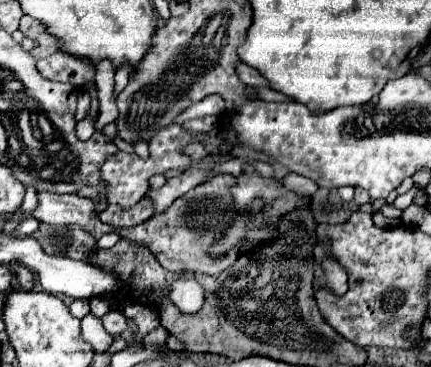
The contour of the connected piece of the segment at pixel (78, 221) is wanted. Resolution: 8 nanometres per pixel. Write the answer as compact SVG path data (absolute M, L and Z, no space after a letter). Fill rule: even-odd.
M37 193L37 207L31 215L49 225L79 225L95 239L113 233L113 227L101 223L97 213L93 213L93 201L77 195Z

